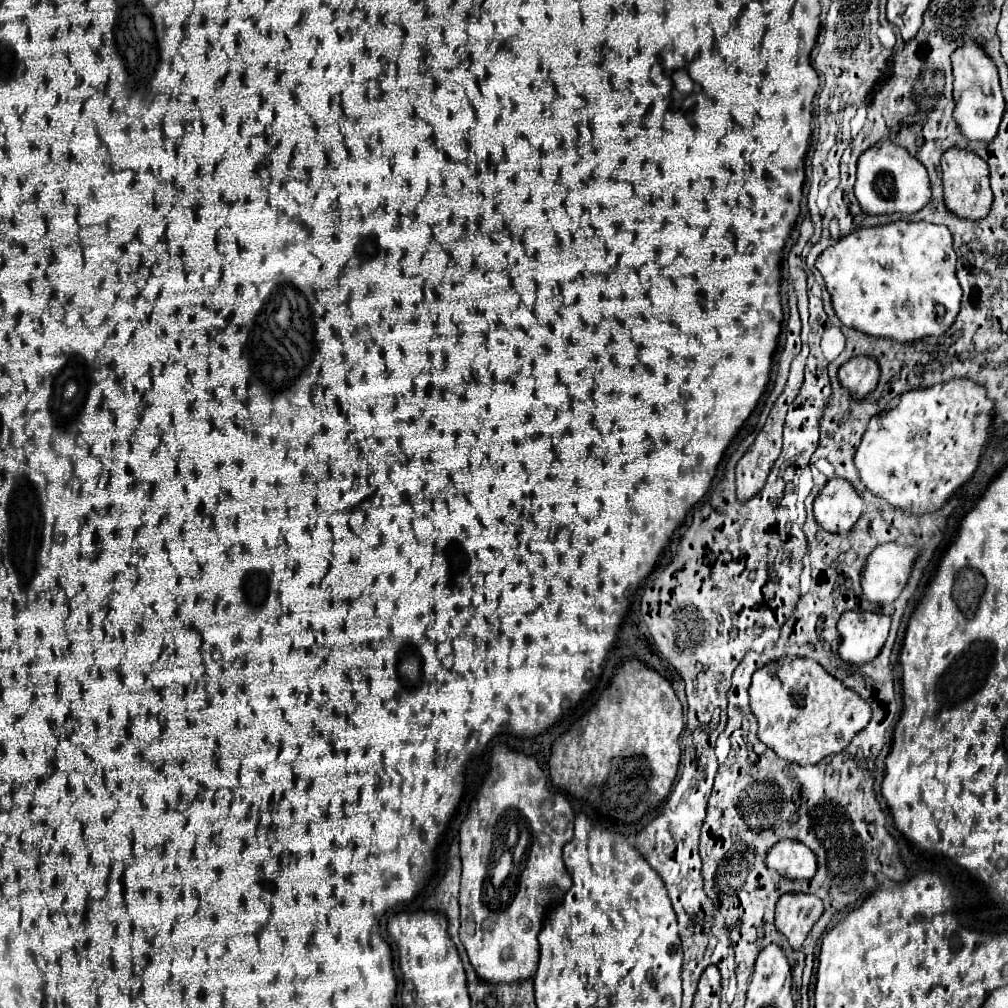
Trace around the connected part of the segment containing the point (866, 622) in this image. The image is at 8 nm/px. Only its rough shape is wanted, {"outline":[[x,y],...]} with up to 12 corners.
{"outline":[[848,610],[838,620],[842,662],[874,660],[890,632],[884,612]]}

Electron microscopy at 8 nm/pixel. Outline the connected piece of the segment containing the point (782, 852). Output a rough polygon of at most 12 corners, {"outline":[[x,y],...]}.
{"outline":[[784,838],[766,864],[786,878],[812,878],[816,854]]}

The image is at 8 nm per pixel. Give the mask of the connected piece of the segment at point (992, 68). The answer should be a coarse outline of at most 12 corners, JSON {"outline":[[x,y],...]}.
{"outline":[[966,40],[952,54],[956,120],[992,140],[1004,96],[992,58]]}

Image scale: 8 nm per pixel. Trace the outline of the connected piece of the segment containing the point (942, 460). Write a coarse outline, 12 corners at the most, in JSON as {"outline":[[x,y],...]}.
{"outline":[[966,376],[912,388],[854,460],[876,498],[938,510],[994,422]]}

